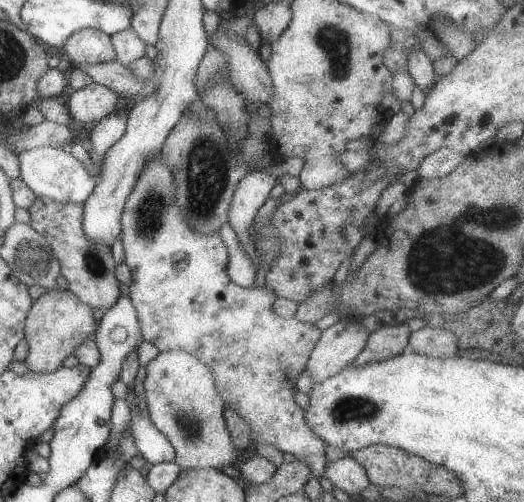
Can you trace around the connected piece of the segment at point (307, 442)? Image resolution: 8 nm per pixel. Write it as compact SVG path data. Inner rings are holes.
M158 153L156 158L147 161L144 169L140 172L135 186L132 188L132 191L130 191L130 195L128 195L127 201L124 204L123 212L121 213L121 233L119 237L123 245L123 261L128 264L129 270L131 271L131 283L128 285L128 295L138 318L138 323L141 329L141 339L155 345L159 352L182 350L193 355L212 372L214 385L216 386L220 397L222 397L224 405L228 404L236 412L239 412L242 419L244 419L244 421L251 427L252 440L256 441L257 444L273 445L280 451L280 453L290 453L296 460L299 460L300 462L302 461L302 465L306 465L310 469L312 476L316 479L320 479L324 475L323 472L325 468L325 443L319 437L316 437L312 433L312 430L307 426L303 416L303 410L294 402L292 393L294 392L295 379L305 367L308 356L310 355L316 340L320 337L321 330L316 328L314 324L298 321L294 317L284 319L283 317L276 315L276 313L272 311L271 305L273 300L277 298L277 295L273 292L273 289L269 288L264 282L259 286L255 285L253 288L241 288L235 283L232 283L226 273L228 263L227 247L224 245L224 242L221 241L218 232L210 235L193 232L181 218L179 211L180 207L173 201L174 192L175 187L171 169L163 160L159 159Z

